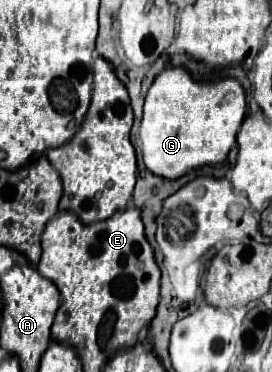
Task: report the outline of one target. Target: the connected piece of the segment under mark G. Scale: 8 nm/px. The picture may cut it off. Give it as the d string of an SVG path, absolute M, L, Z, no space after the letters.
M181 67L161 71L145 97L139 129L147 171L163 179L181 179L205 165L225 163L245 113L245 91L235 79L197 83Z

